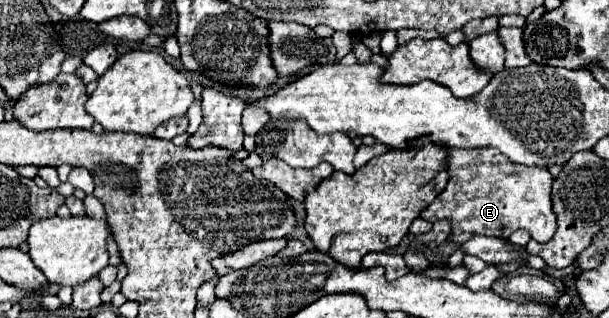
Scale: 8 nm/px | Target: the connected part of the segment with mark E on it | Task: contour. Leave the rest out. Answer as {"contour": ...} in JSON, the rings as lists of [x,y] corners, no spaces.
{"contour":[[[472,148],[472,150],[450,150],[448,156],[446,156],[446,162],[448,162],[448,184],[444,188],[444,192],[440,192],[436,196],[436,200],[422,212],[422,218],[428,220],[428,222],[436,222],[436,220],[450,220],[452,224],[452,234],[460,234],[460,232],[472,232],[472,234],[484,234],[484,236],[496,236],[496,238],[510,238],[512,232],[516,230],[526,230],[530,232],[530,236],[536,240],[536,242],[548,242],[554,232],[556,232],[556,216],[552,212],[552,200],[550,200],[550,188],[552,188],[552,176],[546,168],[542,166],[520,166],[520,164],[514,164],[510,160],[506,160],[506,156],[502,156],[502,152],[498,152],[496,148]]]}

